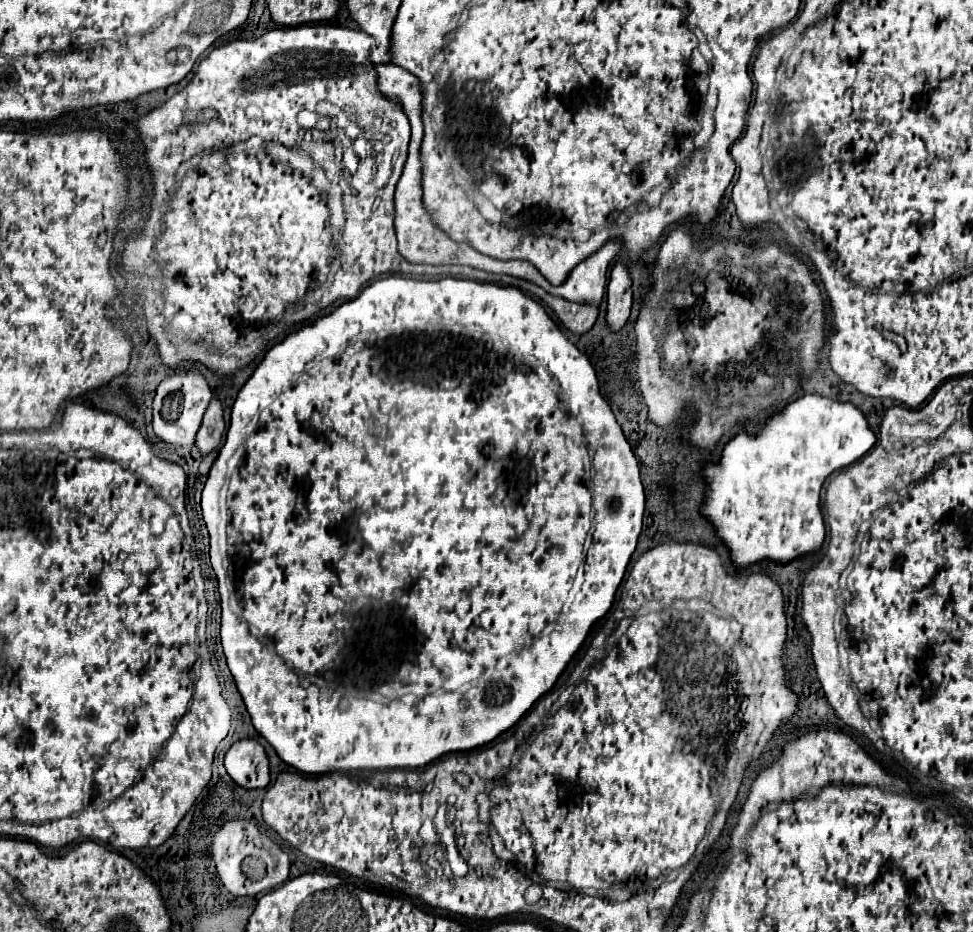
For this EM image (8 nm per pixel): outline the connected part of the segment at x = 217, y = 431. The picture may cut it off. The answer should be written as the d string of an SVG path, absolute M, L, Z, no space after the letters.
M212 398L210 406L208 406L208 410L204 414L202 426L198 430L198 436L196 436L196 448L200 450L200 454L208 456L212 450L216 450L220 446L222 434L224 434L222 404L220 404L220 400Z

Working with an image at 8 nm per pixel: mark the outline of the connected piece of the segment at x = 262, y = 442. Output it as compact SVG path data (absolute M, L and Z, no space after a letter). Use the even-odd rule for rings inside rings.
M386 276L386 278L372 282L354 300L344 302L332 314L318 318L314 324L306 324L302 330L290 334L284 342L276 344L270 352L266 352L264 360L258 364L258 368L254 370L250 380L238 392L238 398L232 406L232 420L230 420L230 428L226 432L226 442L224 442L220 456L216 458L216 462L208 474L208 482L202 490L202 516L204 516L206 528L208 528L208 534L210 534L210 560L212 560L214 574L218 578L218 592L220 592L220 606L222 606L222 648L224 648L228 668L234 676L236 688L238 688L240 696L244 698L244 704L248 708L248 714L252 718L256 732L262 738L266 738L266 742L276 750L276 754L288 766L300 770L302 774L328 774L328 772L336 772L336 770L350 772L350 770L424 768L444 754L466 752L466 750L474 750L478 746L492 742L494 738L498 738L500 734L510 730L534 706L534 702L538 698L542 698L546 692L552 690L560 672L566 668L568 660L574 658L574 654L582 648L582 644L588 638L588 634L592 632L592 628L610 612L614 598L616 598L616 590L624 578L626 566L636 550L638 536L642 532L642 514L644 514L644 488L640 482L638 462L636 462L634 452L632 452L628 440L624 438L622 428L616 422L608 402L600 394L594 366L560 332L560 328L548 318L548 314L544 312L544 308L538 302L534 302L532 298L528 298L526 294L522 294L518 288L512 288L512 286L498 286L498 284L458 280L458 278L420 282L420 280L402 278L402 276ZM582 546L586 556L586 580L584 580L585 564L580 566ZM468 622L472 622L474 626L466 628ZM504 628L506 628L506 632L512 628L510 642L508 642L508 638L502 638Z

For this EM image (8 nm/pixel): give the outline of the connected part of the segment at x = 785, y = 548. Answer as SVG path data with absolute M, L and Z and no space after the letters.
M804 394L802 398L786 404L780 412L774 412L764 430L754 436L748 432L736 434L724 446L720 460L704 466L702 476L706 482L706 500L700 506L700 514L712 524L714 534L730 550L732 566L736 570L744 570L762 560L788 564L800 556L818 552L826 538L820 508L820 490L824 480L864 456L874 442L876 434L870 430L870 424L860 408L852 402L840 402L820 394Z

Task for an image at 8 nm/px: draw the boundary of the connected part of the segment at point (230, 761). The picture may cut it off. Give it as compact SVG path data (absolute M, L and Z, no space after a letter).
M238 740L226 754L228 776L246 790L266 788L270 784L270 768L264 748L256 740Z

